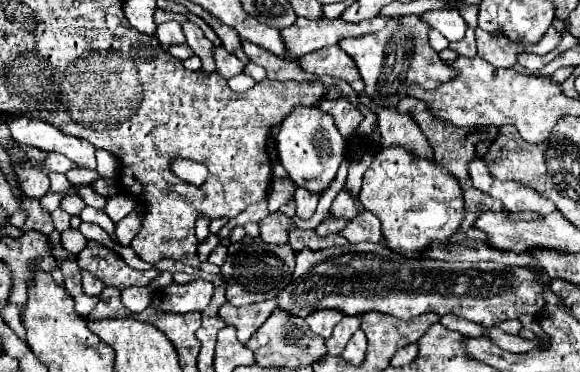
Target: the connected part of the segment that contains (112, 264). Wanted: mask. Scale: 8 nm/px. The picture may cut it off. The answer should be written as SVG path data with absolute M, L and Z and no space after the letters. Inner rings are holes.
M88 242L82 254L78 254L78 266L96 274L96 278L100 278L106 286L116 286L120 290L130 286L150 286L150 280L158 274L156 270L138 272L130 268L114 250L96 242Z

